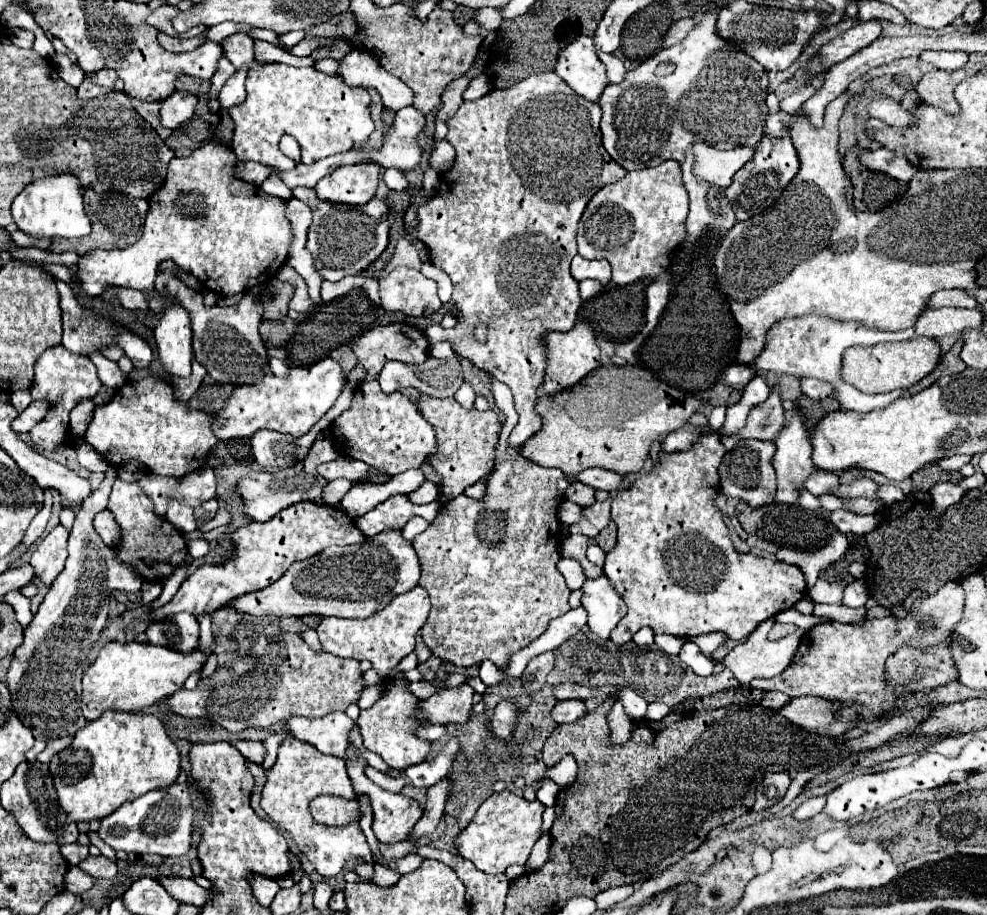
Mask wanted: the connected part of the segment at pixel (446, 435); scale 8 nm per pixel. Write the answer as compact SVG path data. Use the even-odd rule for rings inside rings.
M421 395L417 407L421 415L435 427L439 449L429 457L429 463L443 477L441 493L445 499L451 501L453 497L461 495L467 485L485 479L493 471L495 445L501 433L501 419L495 411L467 411L455 399L431 399L427 395Z

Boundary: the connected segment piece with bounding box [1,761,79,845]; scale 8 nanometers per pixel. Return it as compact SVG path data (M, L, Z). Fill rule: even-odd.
M23 761L15 775L3 783L1 787L1 803L3 807L17 819L19 827L25 831L27 837L35 841L47 841L47 843L75 843L79 837L77 825L67 823L63 817L63 811L59 811L59 803L55 803L55 789L53 789L53 777L49 773L47 763L29 763Z

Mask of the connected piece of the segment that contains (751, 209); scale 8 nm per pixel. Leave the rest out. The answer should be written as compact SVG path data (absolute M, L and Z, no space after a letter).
M783 131L777 139L765 135L755 147L755 157L735 173L733 183L725 189L725 197L731 201L737 219L745 221L747 217L753 217L755 213L761 213L763 209L773 205L783 193L783 189L789 185L789 181L797 175L799 165L801 163L797 157L797 149L789 137L789 131Z

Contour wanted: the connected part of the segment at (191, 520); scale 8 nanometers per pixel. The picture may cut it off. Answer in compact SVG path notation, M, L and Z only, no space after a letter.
M169 501L165 519L171 525L175 525L175 529L179 529L179 531L195 531L197 529L195 509L187 507L187 505L181 505L179 501Z

